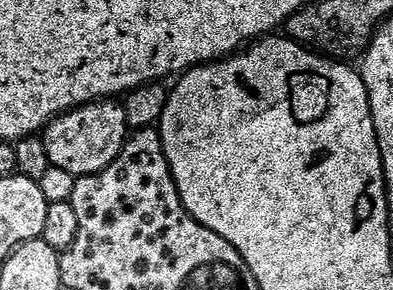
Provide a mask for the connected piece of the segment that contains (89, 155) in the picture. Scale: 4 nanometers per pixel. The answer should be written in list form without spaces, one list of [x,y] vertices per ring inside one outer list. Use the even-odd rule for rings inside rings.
[[[111,98],[83,104],[71,112],[64,112],[62,116],[56,116],[42,133],[45,150],[49,150],[51,167],[65,170],[76,178],[92,176],[110,166],[117,154],[121,154],[128,135],[122,103]]]

